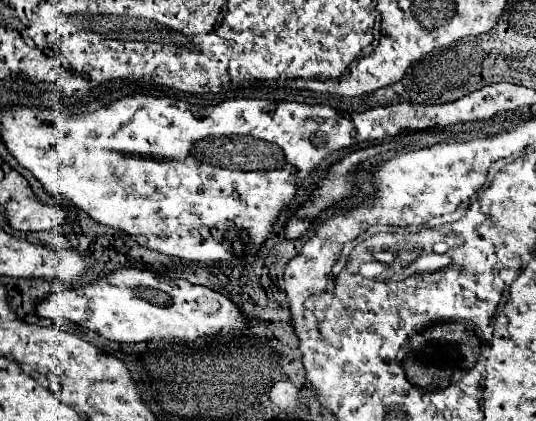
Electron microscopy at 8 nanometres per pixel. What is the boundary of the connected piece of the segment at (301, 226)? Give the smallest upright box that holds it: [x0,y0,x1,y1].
[286,221,308,239]

